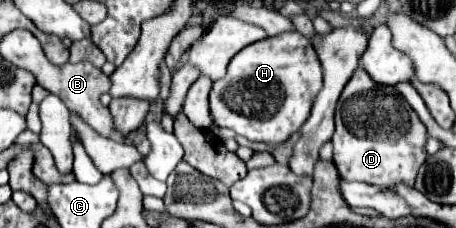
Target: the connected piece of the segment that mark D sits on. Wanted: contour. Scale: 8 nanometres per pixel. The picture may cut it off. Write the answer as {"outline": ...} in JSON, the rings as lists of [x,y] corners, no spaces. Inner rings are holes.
{"outline":[[[359,66],[347,86],[341,92],[337,110],[335,110],[335,134],[331,138],[333,144],[333,156],[335,156],[335,166],[345,180],[357,180],[357,182],[367,182],[367,184],[377,184],[377,186],[393,186],[393,184],[409,184],[413,186],[415,176],[419,166],[425,162],[425,140],[427,140],[427,128],[415,114],[415,110],[407,104],[407,100],[395,92],[393,86],[377,84],[369,78],[369,74]],[[379,134],[399,134],[397,138],[379,138]]]}

